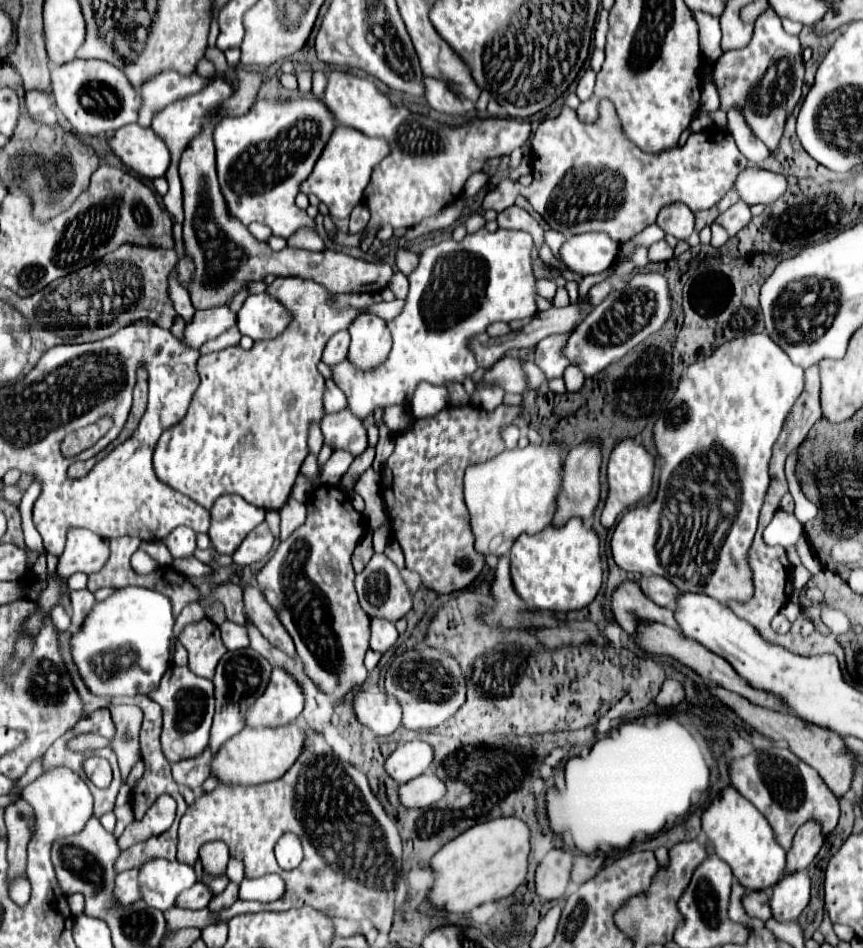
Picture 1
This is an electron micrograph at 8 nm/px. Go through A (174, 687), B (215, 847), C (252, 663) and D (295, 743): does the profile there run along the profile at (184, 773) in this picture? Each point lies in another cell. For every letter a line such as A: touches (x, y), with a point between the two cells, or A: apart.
A: touches (191, 758)
B: apart
C: touches (210, 753)
D: touches (210, 766)

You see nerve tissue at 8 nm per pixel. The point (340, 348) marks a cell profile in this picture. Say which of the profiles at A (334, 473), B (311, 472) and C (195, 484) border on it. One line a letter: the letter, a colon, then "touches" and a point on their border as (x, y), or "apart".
A: apart
B: apart
C: touches (328, 341)

